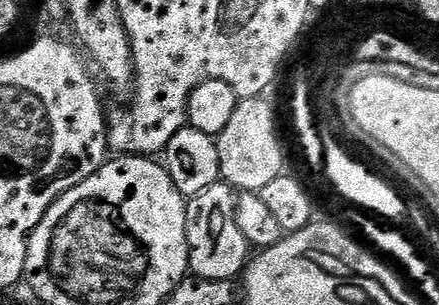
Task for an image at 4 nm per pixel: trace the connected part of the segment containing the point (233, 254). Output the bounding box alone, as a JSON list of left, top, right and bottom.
[185,180,251,282]

